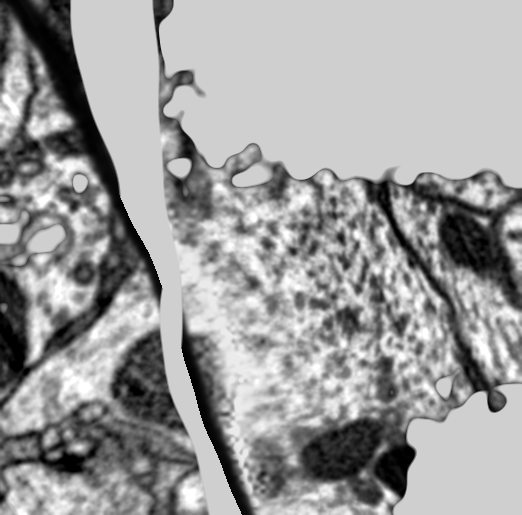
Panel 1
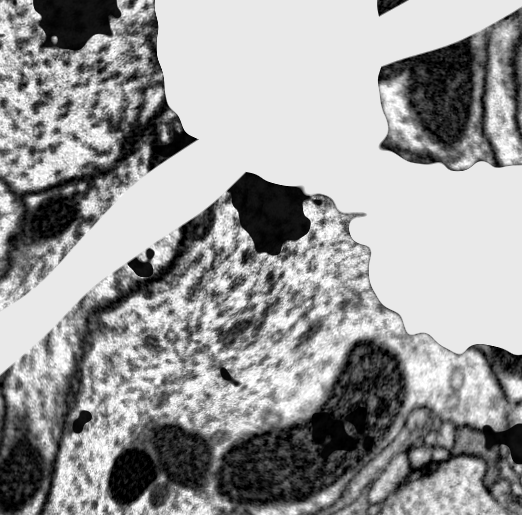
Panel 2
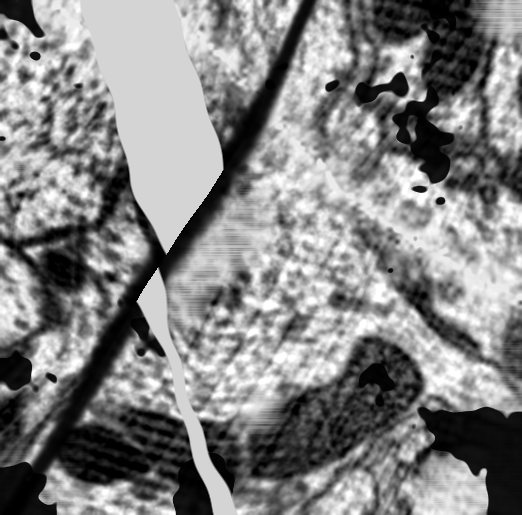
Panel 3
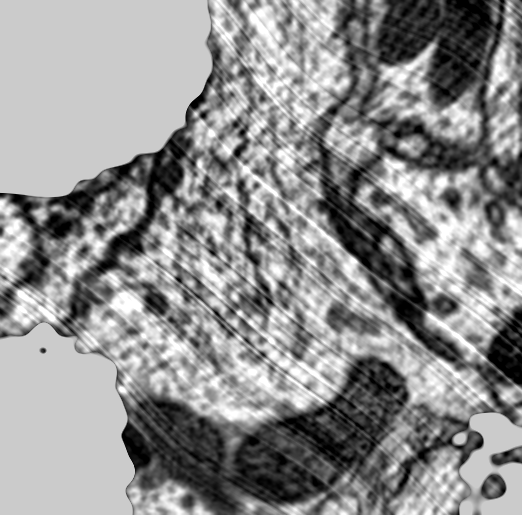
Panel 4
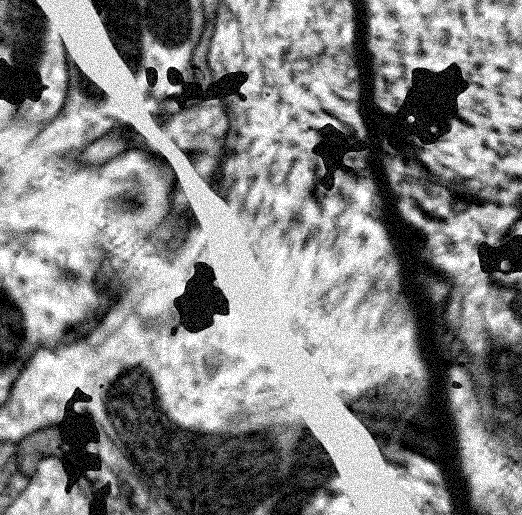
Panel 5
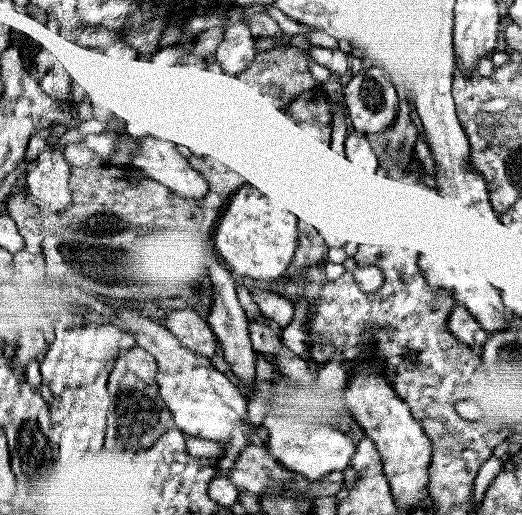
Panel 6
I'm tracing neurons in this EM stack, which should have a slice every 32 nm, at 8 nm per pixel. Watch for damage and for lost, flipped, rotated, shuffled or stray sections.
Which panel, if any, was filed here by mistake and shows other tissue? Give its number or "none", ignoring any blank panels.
6

